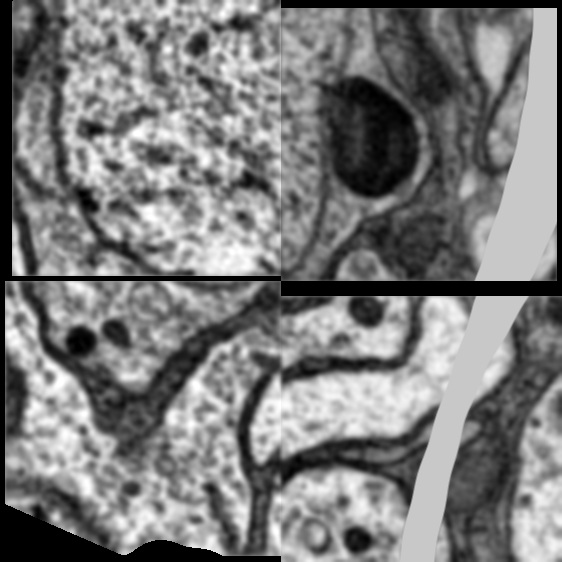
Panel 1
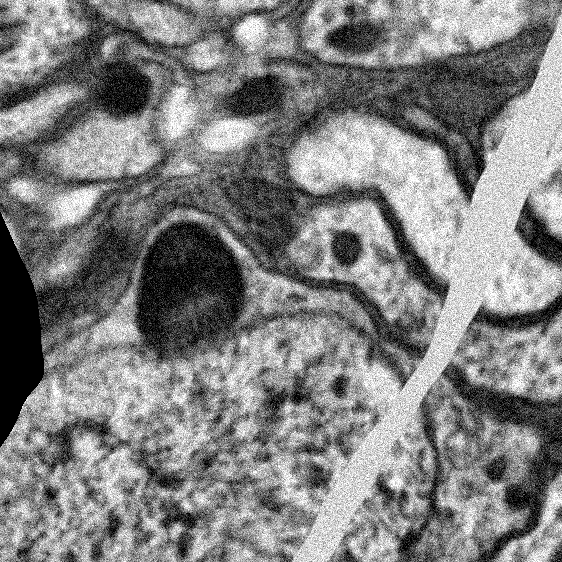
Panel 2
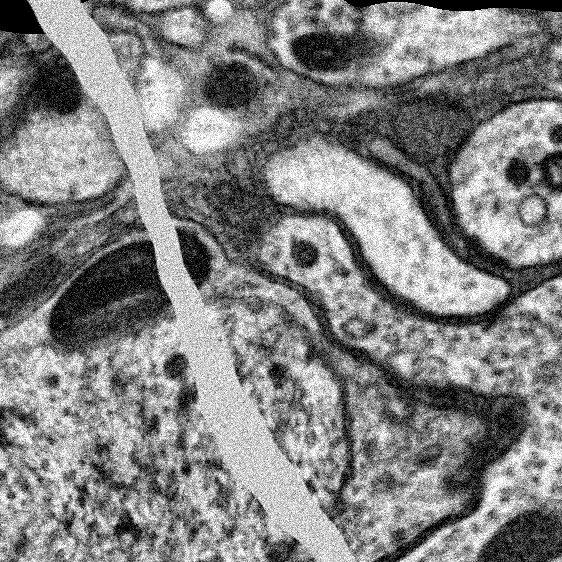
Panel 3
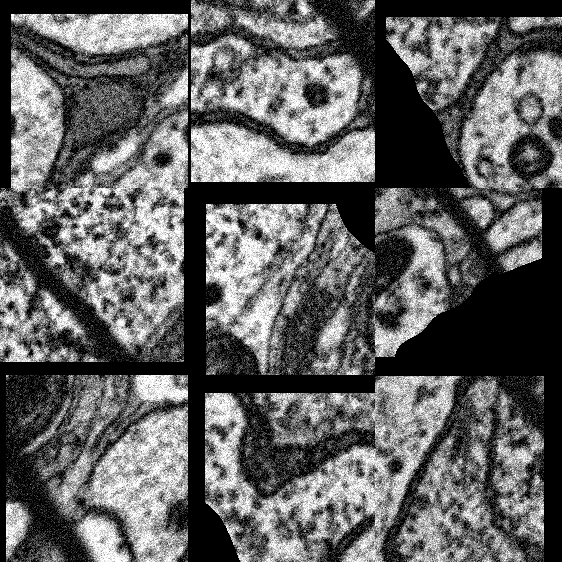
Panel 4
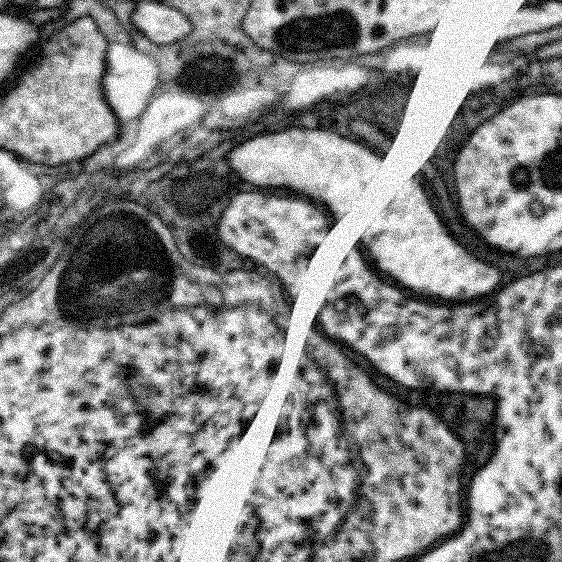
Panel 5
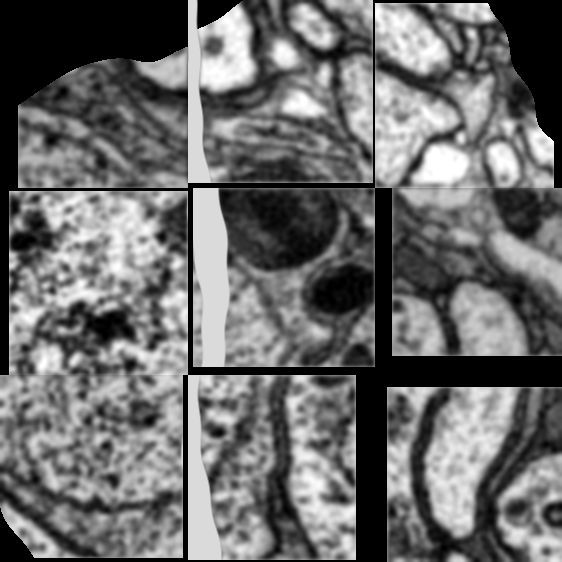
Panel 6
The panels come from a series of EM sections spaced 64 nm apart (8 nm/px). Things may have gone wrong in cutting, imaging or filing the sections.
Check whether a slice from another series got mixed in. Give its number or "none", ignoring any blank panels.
none

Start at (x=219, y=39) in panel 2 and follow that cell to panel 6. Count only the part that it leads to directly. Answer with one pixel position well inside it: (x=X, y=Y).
(x=500, y=157)

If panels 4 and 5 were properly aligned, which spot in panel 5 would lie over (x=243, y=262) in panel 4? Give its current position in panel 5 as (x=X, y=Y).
(x=8, y=360)

